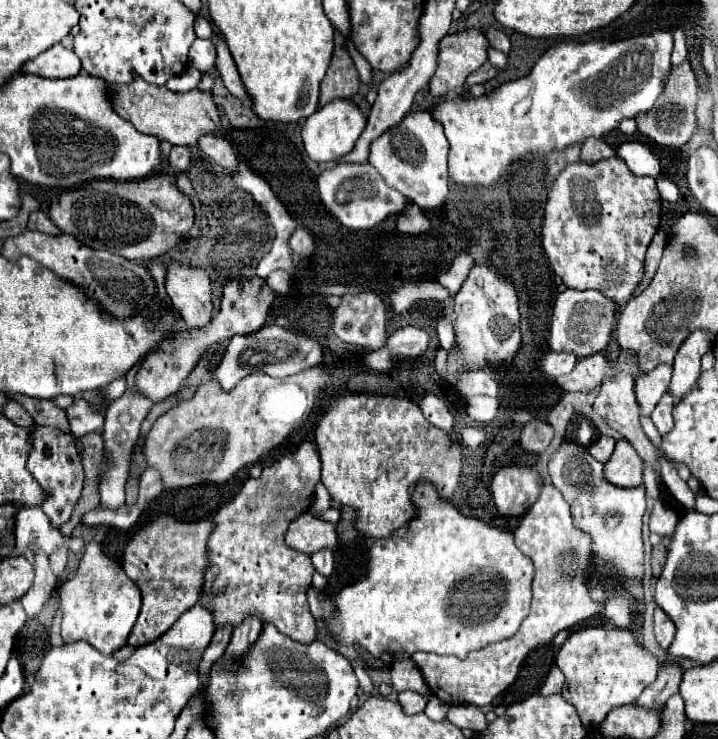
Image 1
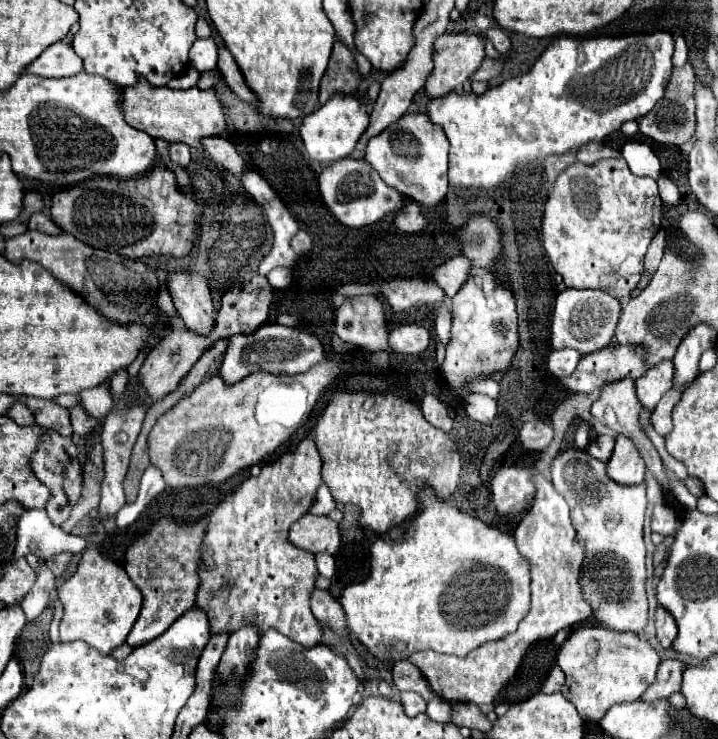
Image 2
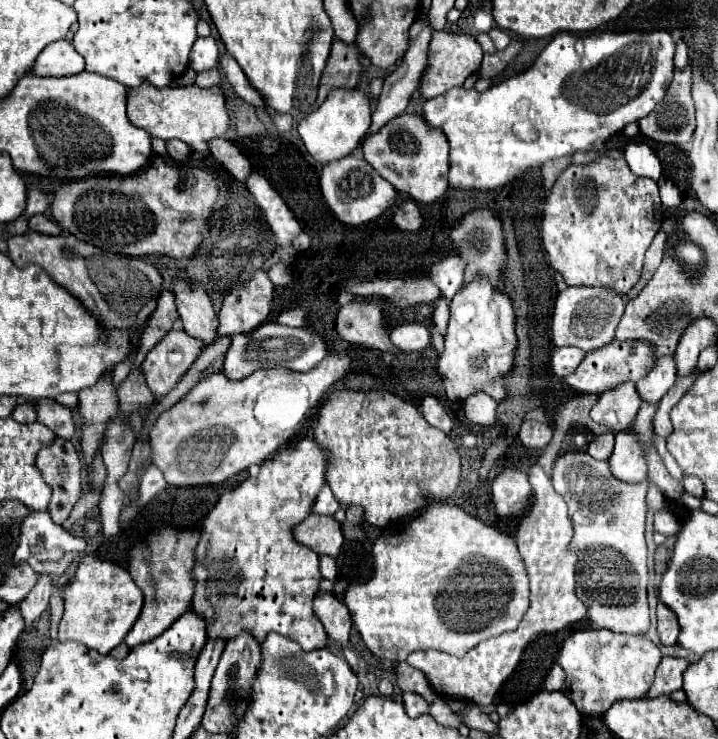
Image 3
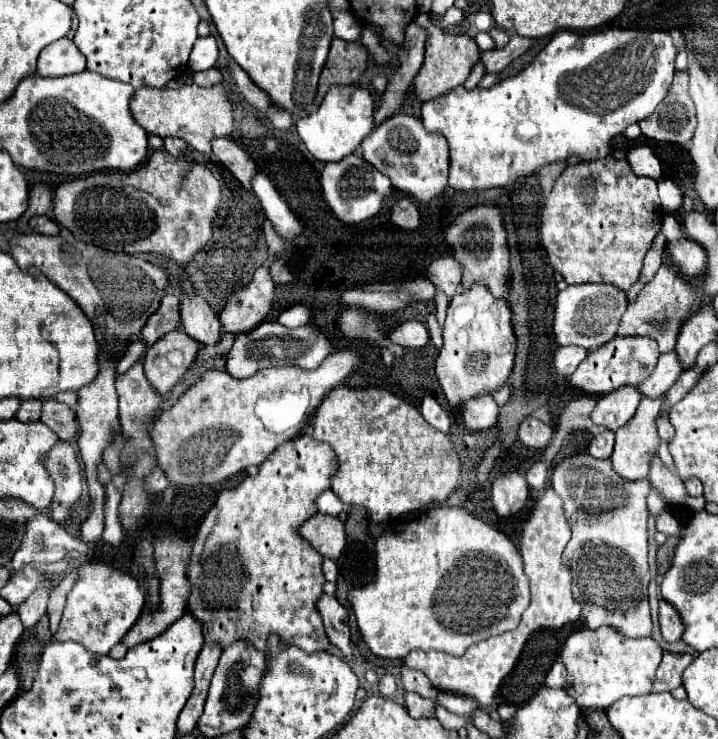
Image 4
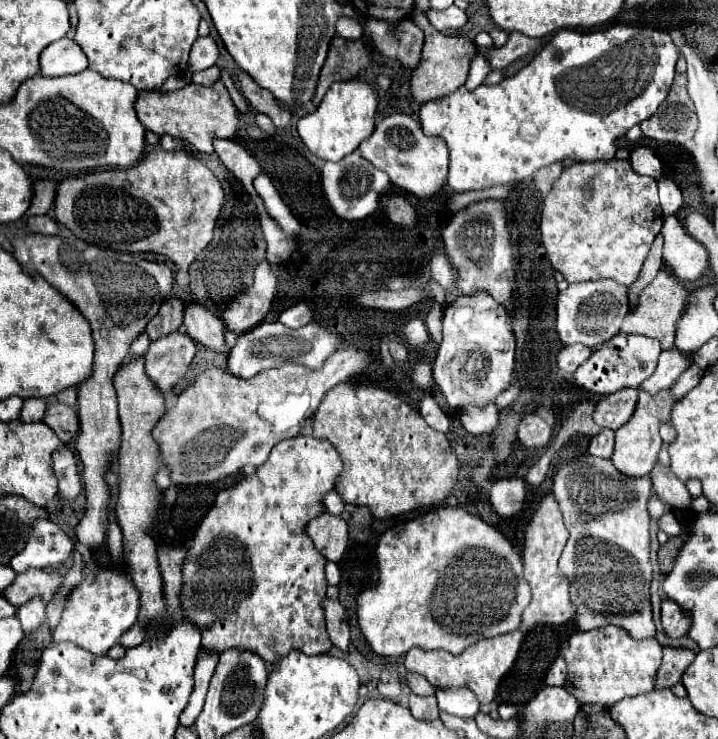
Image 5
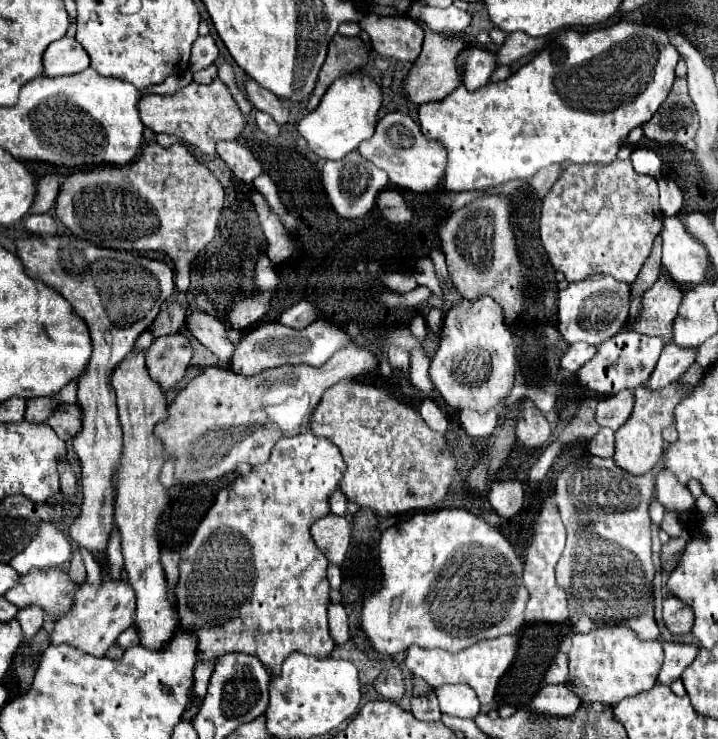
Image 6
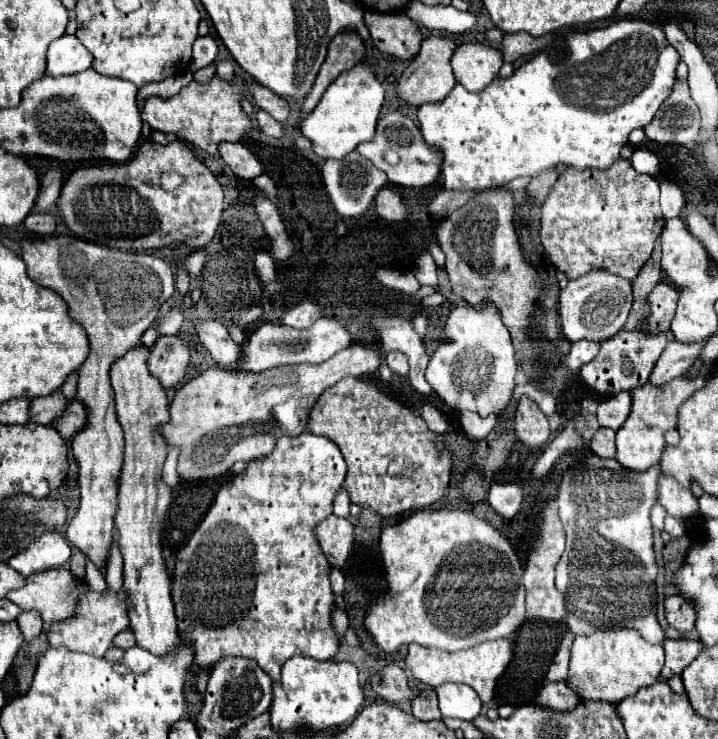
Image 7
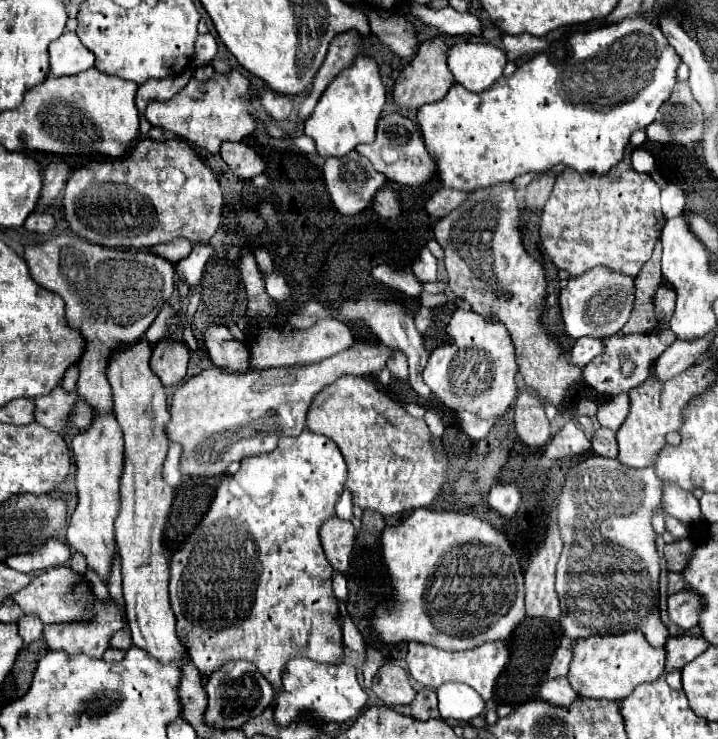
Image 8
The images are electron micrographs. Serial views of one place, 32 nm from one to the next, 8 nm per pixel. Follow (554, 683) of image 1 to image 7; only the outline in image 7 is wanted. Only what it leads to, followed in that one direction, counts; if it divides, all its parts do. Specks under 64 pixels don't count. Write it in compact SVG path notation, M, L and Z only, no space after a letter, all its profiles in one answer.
M558 650L558 654L554 656L554 662L550 664L546 673L546 680L550 682L558 682L558 680L566 680L568 678L568 650Z

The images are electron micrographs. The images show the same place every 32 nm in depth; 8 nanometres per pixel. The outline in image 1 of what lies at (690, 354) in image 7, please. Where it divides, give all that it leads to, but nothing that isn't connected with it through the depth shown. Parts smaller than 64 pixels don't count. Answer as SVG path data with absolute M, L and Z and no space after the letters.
M662 364L660 368L646 372L644 376L636 378L636 386L634 386L634 394L636 394L636 402L640 406L640 416L650 416L654 406L658 404L658 400L666 394L668 384L672 378L672 368L668 368L666 364Z

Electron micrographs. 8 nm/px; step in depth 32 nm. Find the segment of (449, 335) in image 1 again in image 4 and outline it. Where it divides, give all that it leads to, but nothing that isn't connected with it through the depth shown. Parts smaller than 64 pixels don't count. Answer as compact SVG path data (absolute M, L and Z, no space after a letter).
M438 290L436 292L436 320L438 320L440 328L444 326L444 320L446 320L446 308L448 308L448 298L446 298L446 294L442 294Z

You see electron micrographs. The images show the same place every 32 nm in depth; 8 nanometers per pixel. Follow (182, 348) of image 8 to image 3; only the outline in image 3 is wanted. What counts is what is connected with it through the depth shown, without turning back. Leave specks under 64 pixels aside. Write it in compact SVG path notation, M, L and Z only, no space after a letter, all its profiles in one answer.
M170 330L142 362L142 374L150 392L156 398L168 394L200 356L204 346L204 340L192 338L184 330Z

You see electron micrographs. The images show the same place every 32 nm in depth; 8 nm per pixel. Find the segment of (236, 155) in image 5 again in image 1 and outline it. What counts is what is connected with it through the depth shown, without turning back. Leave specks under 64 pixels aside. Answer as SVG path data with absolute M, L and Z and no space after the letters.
M204 134L198 140L198 150L210 160L220 164L226 170L236 170L238 166L238 156L234 148L218 134Z

